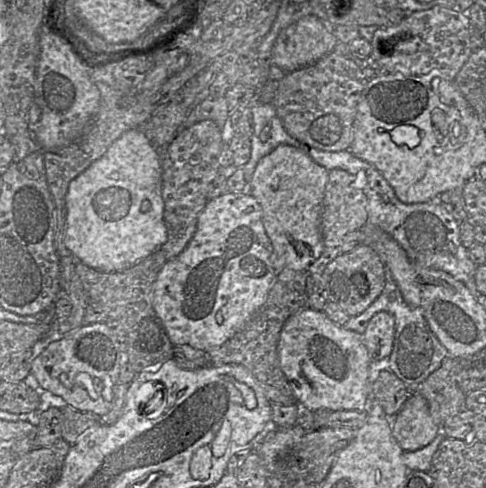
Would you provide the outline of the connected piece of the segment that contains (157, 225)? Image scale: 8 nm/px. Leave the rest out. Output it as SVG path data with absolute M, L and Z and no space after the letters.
M138 127L123 133L101 158L71 180L65 196L63 244L75 260L114 273L159 251L167 241L161 176L160 153L143 127Z

